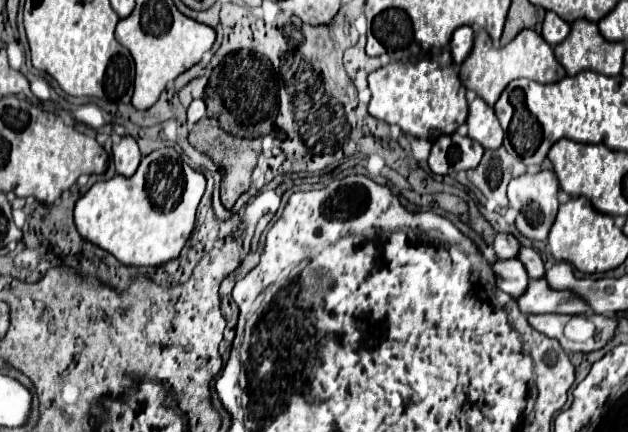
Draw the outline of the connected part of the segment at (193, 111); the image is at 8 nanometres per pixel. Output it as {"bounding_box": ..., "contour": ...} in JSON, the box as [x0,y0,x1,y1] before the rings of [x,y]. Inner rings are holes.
{"bounding_box":[188,98,206,124],"contour":[[[202,98],[194,100],[190,106],[188,106],[188,124],[196,124],[202,116],[206,114],[206,104]]]}

